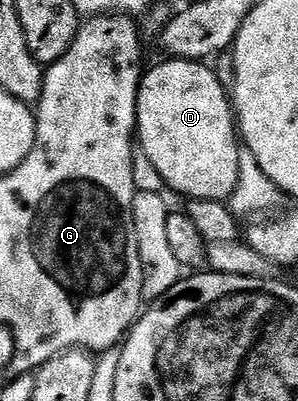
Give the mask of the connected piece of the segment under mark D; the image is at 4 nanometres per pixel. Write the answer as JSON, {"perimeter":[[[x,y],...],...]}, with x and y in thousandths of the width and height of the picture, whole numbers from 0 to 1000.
{"perimeter":[[[557,145],[547,160],[493,177],[463,219],[463,317],[456,349],[470,379],[503,397],[530,439],[584,479],[638,499],[768,501],[795,469],[805,404],[805,339],[792,327],[792,282],[779,249],[728,202],[715,167],[658,150],[587,150]]]}

